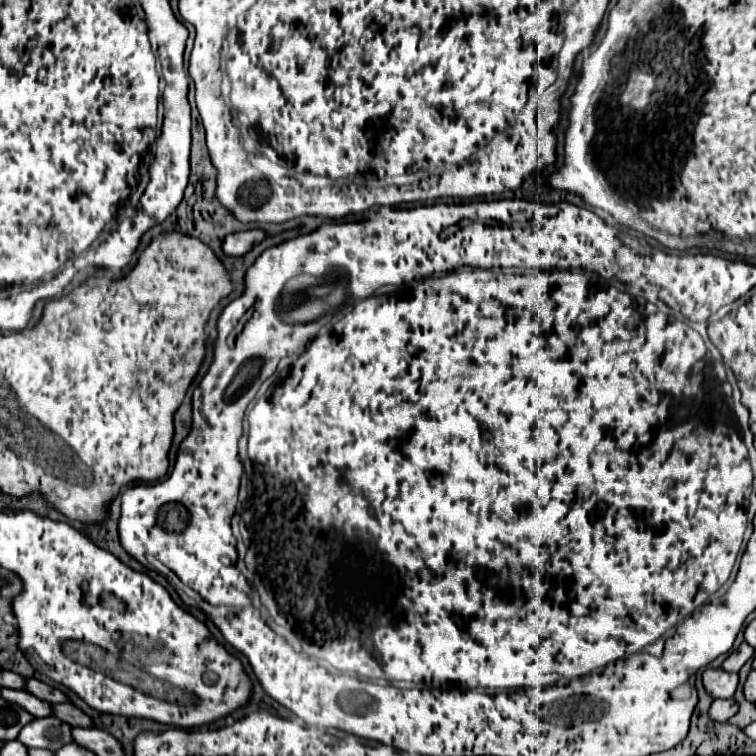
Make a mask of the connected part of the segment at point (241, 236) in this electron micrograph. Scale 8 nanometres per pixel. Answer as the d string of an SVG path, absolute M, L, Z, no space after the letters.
M260 228L254 230L244 230L244 232L234 232L230 236L226 236L222 250L228 256L244 256L248 250L252 250L252 246L260 244L266 238L266 232Z

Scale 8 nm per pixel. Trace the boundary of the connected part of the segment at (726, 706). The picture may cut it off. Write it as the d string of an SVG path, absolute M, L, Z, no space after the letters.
M734 698L726 700L714 700L710 706L710 718L716 722L726 722L738 712L738 702Z

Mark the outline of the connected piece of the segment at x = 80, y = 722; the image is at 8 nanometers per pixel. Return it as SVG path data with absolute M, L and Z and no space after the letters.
M56 704L54 716L58 716L62 722L68 722L70 726L80 726L80 728L92 728L94 726L92 718L86 716L80 708L76 708L72 704Z

